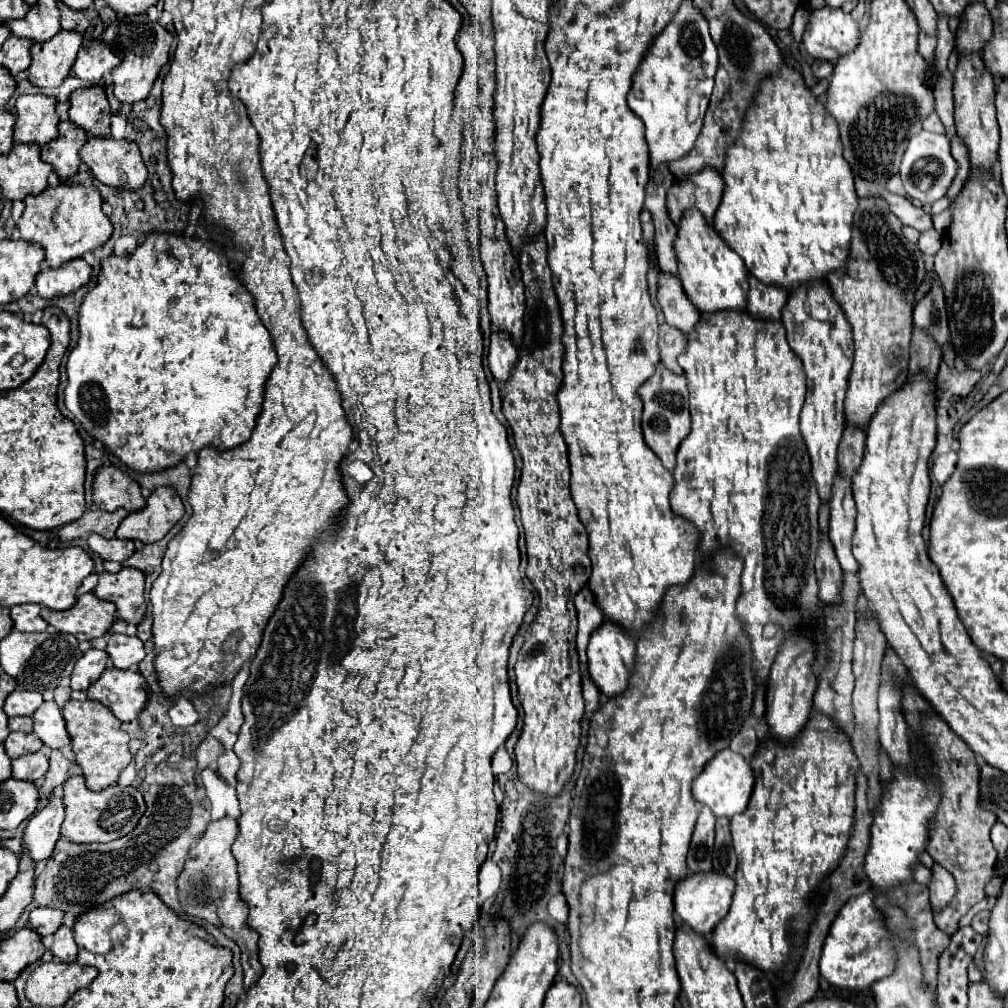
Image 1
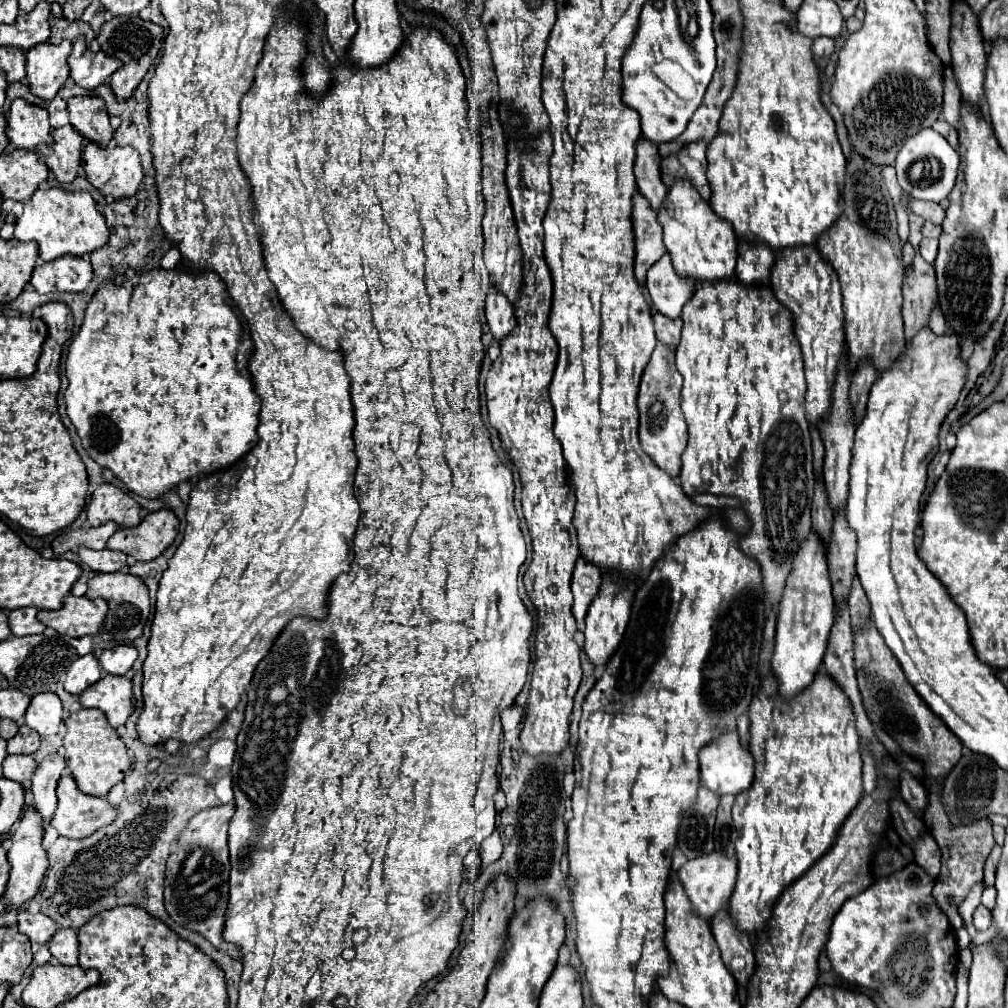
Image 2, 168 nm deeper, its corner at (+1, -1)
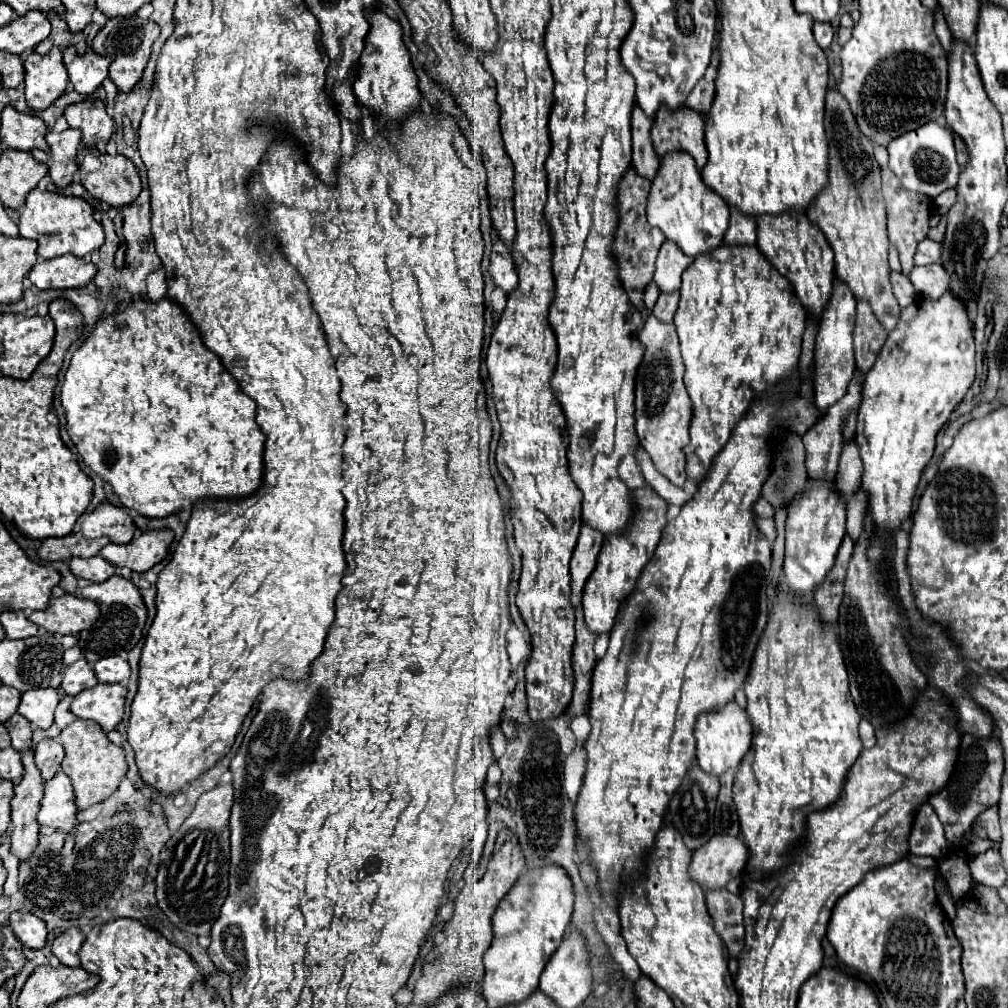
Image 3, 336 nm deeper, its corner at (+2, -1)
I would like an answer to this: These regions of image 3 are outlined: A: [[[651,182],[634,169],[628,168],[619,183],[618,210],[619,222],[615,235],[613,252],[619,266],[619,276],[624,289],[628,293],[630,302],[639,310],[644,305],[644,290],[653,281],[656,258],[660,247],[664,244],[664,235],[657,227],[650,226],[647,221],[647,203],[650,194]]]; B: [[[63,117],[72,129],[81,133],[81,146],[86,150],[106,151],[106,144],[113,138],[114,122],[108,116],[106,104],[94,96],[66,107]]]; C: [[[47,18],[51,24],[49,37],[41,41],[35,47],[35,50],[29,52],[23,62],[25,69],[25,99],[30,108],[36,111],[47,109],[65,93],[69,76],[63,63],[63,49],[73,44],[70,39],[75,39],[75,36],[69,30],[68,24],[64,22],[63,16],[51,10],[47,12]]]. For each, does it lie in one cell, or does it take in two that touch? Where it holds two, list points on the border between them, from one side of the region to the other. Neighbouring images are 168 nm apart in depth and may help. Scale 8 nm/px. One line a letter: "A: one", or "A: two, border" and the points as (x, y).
A: one
B: one
C: two, border (35, 49), (39, 54), (45, 54), (55, 45), (62, 50)

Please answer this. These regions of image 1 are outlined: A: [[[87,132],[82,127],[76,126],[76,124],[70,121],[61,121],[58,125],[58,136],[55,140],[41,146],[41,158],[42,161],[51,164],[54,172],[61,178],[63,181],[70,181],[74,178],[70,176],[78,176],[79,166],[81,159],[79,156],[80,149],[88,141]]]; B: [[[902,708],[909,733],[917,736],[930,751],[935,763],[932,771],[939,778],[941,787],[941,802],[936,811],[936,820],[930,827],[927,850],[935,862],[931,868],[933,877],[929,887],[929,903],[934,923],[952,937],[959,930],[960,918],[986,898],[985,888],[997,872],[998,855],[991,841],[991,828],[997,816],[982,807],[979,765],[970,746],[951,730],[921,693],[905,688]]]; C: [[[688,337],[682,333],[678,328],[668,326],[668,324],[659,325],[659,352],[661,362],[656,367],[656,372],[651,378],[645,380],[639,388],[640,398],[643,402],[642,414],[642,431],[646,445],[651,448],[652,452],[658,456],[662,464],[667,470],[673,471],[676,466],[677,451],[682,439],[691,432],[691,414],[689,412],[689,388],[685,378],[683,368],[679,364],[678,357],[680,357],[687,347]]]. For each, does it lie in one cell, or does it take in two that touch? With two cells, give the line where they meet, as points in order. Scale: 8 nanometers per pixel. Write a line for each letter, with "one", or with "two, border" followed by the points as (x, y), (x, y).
A: one
B: two, border (935, 864), (938, 863), (954, 878), (956, 892), (944, 907), (933, 913)
C: two, border (661, 363), (675, 373), (684, 376)

